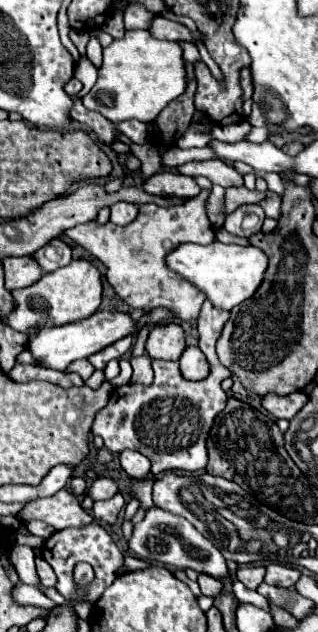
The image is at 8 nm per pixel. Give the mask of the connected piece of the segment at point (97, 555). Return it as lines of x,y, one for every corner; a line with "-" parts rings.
92,523
92,525
86,525
82,529
62,529
62,531
56,531
52,537
46,539
44,547
42,547
42,557
48,561
48,565
54,569
56,577
58,577
58,583
56,583
56,589
66,597
66,599
72,599
76,595
76,585
74,585
74,579
72,579
72,567
78,563
78,561
86,561
94,567
96,571
96,579
92,581
86,587
86,601
89,603
96,603
102,595
102,591
116,579
116,571
122,567
124,563
124,555
122,551
116,547
116,543
112,541
112,537
106,533
104,527

